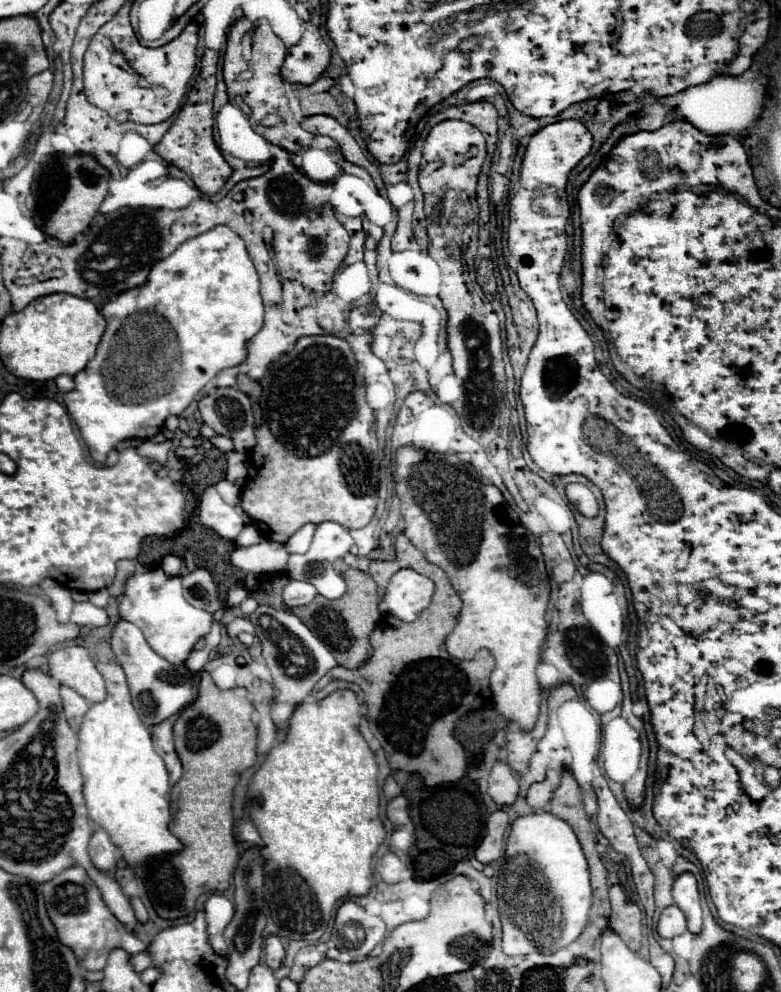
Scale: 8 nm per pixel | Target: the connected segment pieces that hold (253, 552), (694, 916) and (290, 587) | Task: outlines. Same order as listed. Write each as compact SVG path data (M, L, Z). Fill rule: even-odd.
M264 539L262 543L248 547L248 549L234 549L232 551L232 563L250 573L282 573L288 561L288 551L284 549L282 543Z
M682 873L676 877L674 887L674 903L680 907L688 921L688 931L698 933L702 927L702 907L700 907L700 895L698 895L698 883L692 873Z
M290 581L284 587L282 595L288 607L298 607L298 605L308 605L316 597L316 589L306 581Z

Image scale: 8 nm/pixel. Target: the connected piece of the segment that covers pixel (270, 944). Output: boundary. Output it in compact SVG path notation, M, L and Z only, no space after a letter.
M268 937L266 939L266 965L270 969L278 969L282 965L282 959L284 959L286 951L282 947L282 941L278 937Z

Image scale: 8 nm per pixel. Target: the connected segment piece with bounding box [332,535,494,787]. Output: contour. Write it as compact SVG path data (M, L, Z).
M398 535L396 539L394 561L370 563L370 577L378 583L380 597L386 595L386 585L398 569L414 569L432 579L436 585L432 603L412 623L400 621L394 615L382 617L372 633L370 659L354 671L336 667L332 675L336 679L356 683L364 691L370 731L386 751L392 771L418 773L428 787L456 783L464 775L466 755L462 745L454 741L452 729L456 719L490 699L488 679L494 669L494 657L488 649L480 649L474 661L458 661L448 655L444 639L456 623L462 601L452 589L446 573L428 563L406 535Z

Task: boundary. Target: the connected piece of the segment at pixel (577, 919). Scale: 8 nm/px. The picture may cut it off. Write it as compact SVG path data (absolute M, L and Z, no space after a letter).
M546 811L518 817L512 823L506 861L498 875L502 951L506 955L528 955L532 947L558 951L570 945L586 927L590 905L588 863L572 827Z

